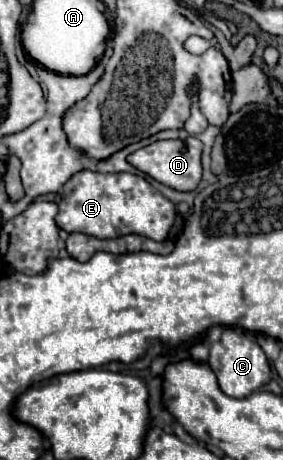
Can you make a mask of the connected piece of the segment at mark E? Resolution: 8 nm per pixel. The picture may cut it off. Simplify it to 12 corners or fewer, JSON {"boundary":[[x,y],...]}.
{"boundary":[[81,170],[55,220],[165,240],[175,206],[141,175]]}

